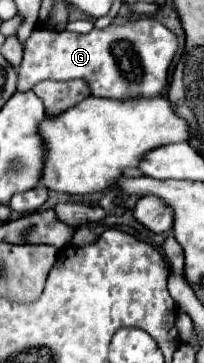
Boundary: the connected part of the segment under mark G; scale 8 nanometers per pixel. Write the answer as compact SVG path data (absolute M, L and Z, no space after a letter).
M138 17L122 25L92 29L88 35L34 29L24 43L24 59L18 67L18 91L30 91L44 79L86 79L92 95L98 97L154 97L164 93L168 85L168 67L176 49L176 35L154 17Z

